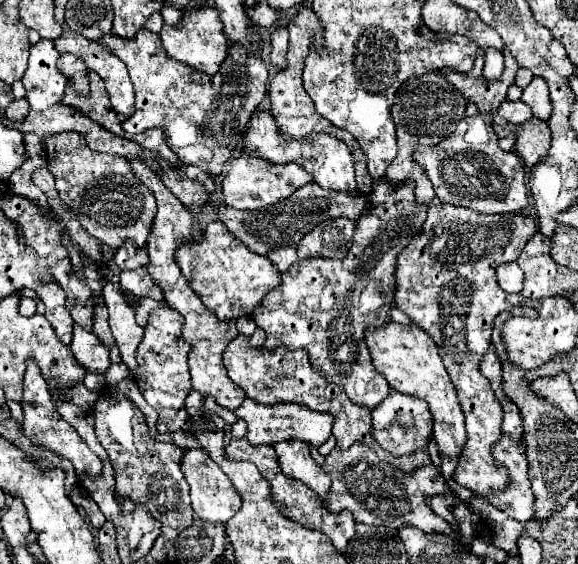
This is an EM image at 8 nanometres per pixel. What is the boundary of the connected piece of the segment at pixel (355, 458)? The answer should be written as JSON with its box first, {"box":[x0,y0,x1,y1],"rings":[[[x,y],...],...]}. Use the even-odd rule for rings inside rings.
{"box":[322,444,454,536],"rings":[[[354,444],[348,452],[340,452],[340,448],[334,448],[326,456],[322,468],[332,480],[332,492],[328,494],[326,504],[330,512],[340,514],[342,510],[348,510],[352,512],[356,522],[370,526],[386,526],[392,530],[416,526],[422,532],[454,536],[452,526],[438,514],[434,514],[434,510],[426,504],[426,498],[450,492],[450,486],[444,482],[440,468],[436,468],[434,464],[420,466],[414,472],[404,472],[400,468],[382,462],[376,456],[376,452],[372,452],[368,446]]]}

